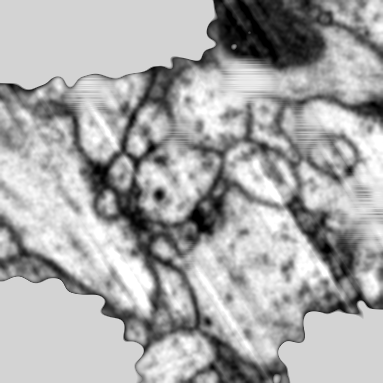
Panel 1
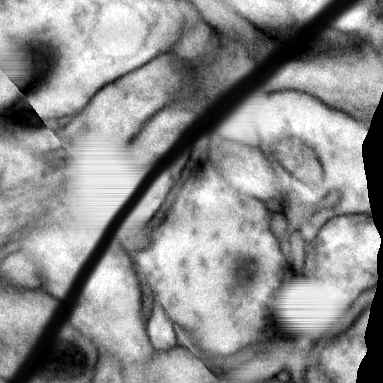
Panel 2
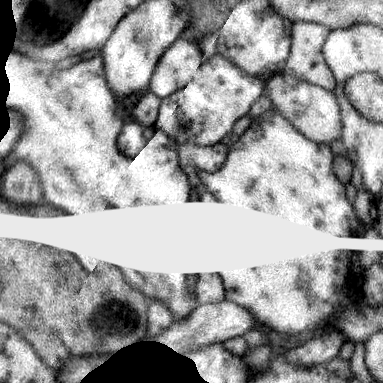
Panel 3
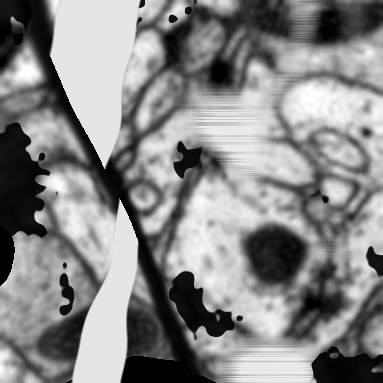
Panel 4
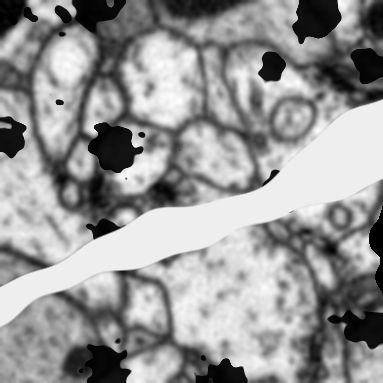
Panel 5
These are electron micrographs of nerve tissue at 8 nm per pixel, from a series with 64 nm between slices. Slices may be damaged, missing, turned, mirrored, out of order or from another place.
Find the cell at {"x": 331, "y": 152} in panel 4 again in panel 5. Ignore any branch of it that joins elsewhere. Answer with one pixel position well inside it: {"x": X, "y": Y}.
{"x": 295, "y": 119}

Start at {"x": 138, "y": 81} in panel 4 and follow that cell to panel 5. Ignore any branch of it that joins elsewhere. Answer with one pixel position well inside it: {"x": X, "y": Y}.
{"x": 61, "y": 83}

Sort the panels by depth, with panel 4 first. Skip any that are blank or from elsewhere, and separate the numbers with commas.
4, 2, 3, 1, 5

